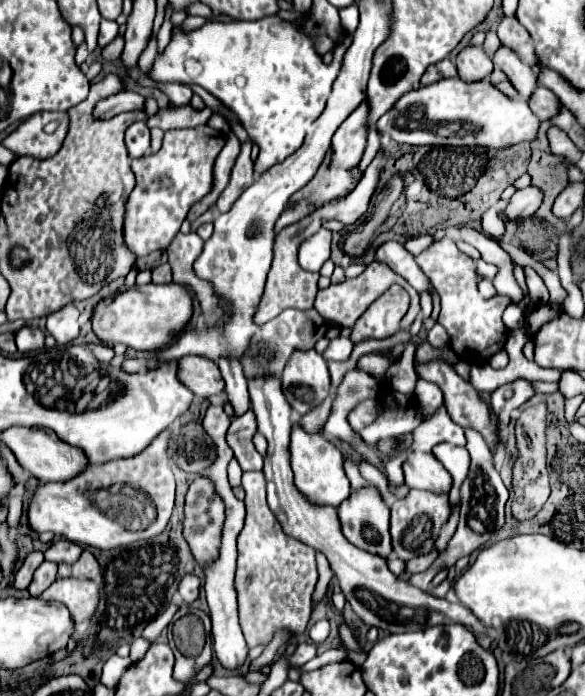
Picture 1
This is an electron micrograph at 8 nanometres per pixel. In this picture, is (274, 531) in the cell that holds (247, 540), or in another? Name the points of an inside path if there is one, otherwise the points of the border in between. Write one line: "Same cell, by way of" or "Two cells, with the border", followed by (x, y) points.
Same cell, by way of (260, 532)

